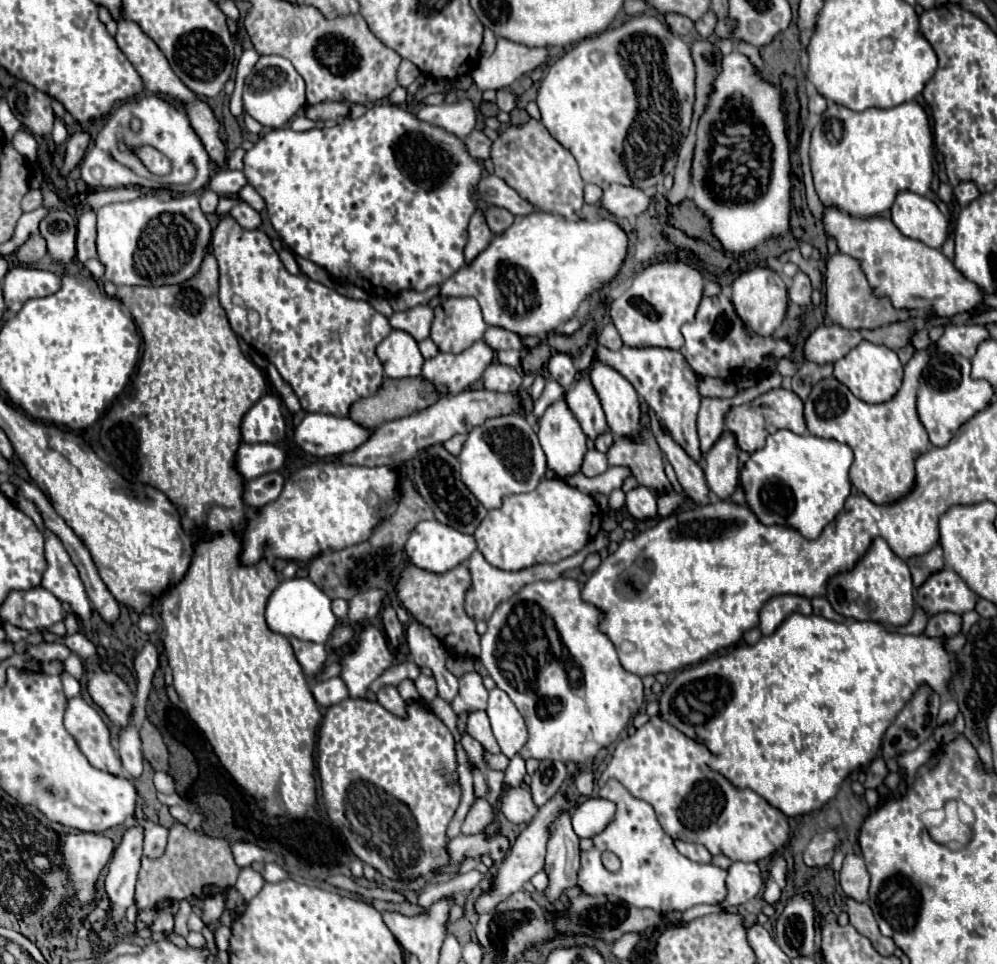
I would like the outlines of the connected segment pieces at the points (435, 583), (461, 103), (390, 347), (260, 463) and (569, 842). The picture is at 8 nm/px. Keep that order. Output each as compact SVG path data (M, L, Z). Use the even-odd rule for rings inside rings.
M407 564L397 582L395 582L395 594L401 600L401 604L407 608L407 612L423 626L427 626L449 652L459 656L479 656L479 634L475 632L475 622L465 614L463 610L463 598L471 584L469 570L459 564L449 572L435 574L427 572L423 568L417 568L415 564Z
M457 100L455 104L423 106L417 112L417 118L433 126L441 126L447 132L457 134L459 138L465 138L477 126L477 108L471 100Z
M393 330L377 346L377 356L385 368L385 376L389 378L419 376L425 364L425 358L417 348L417 340L413 340L405 330Z
M257 442L257 444L241 444L237 450L237 470L253 480L263 474L271 474L281 470L285 464L285 452L279 444Z
M563 812L553 824L551 840L547 844L545 872L549 876L549 886L543 890L543 896L551 904L555 904L565 890L577 886L579 852L579 836L569 824L569 812Z

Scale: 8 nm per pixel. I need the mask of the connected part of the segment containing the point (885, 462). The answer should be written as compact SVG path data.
M931 342L925 350L917 350L911 356L911 360L905 364L903 386L889 402L875 406L865 404L835 378L821 380L813 388L809 400L805 400L805 420L809 432L819 438L833 438L853 450L855 462L851 466L849 480L875 504L895 504L897 500L903 500L909 492L913 492L913 480L917 478L917 456L921 456L921 452L927 452L931 446L927 432L917 418L915 396L921 370L935 352L937 346Z

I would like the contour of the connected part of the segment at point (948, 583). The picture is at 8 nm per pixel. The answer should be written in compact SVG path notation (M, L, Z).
M945 568L933 574L917 590L915 600L927 614L937 614L937 612L965 614L969 610L975 610L977 598L979 596L961 580L961 576L957 576L957 572Z

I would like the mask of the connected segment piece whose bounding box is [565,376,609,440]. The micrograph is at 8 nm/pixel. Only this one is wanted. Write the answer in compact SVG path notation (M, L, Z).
M583 376L575 388L569 388L565 394L565 404L581 424L581 430L587 438L595 440L597 436L609 432L609 426L605 422L605 414L601 408L601 402L589 382L589 376Z

